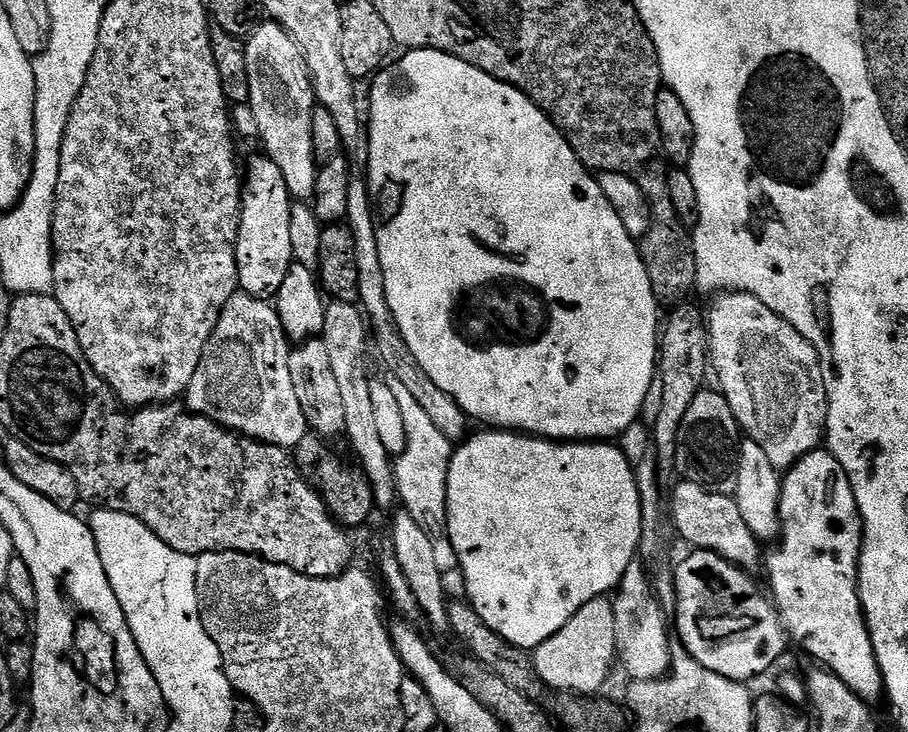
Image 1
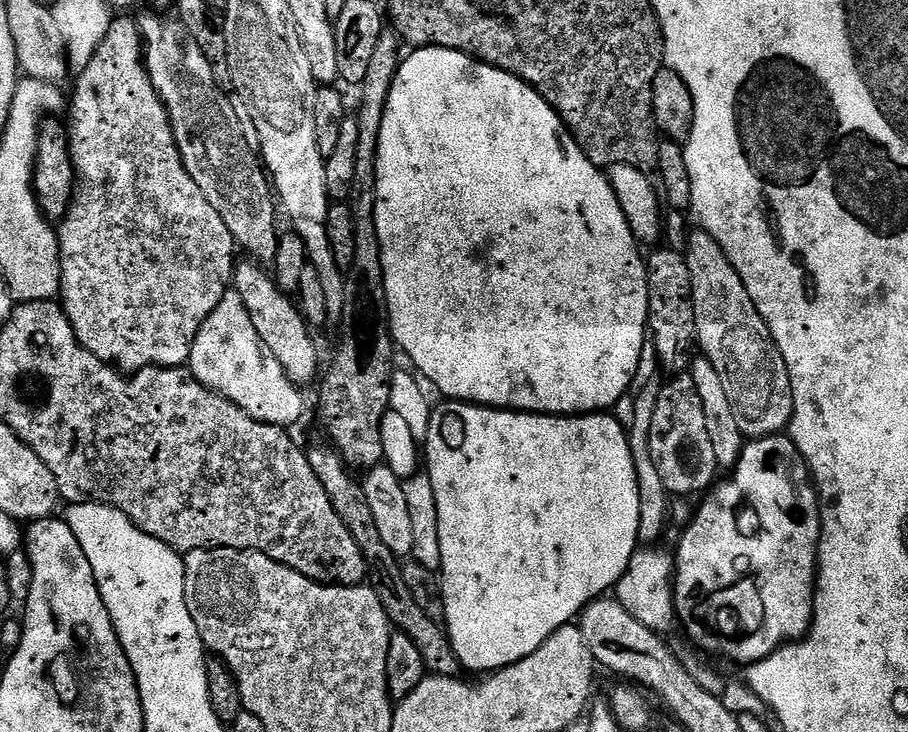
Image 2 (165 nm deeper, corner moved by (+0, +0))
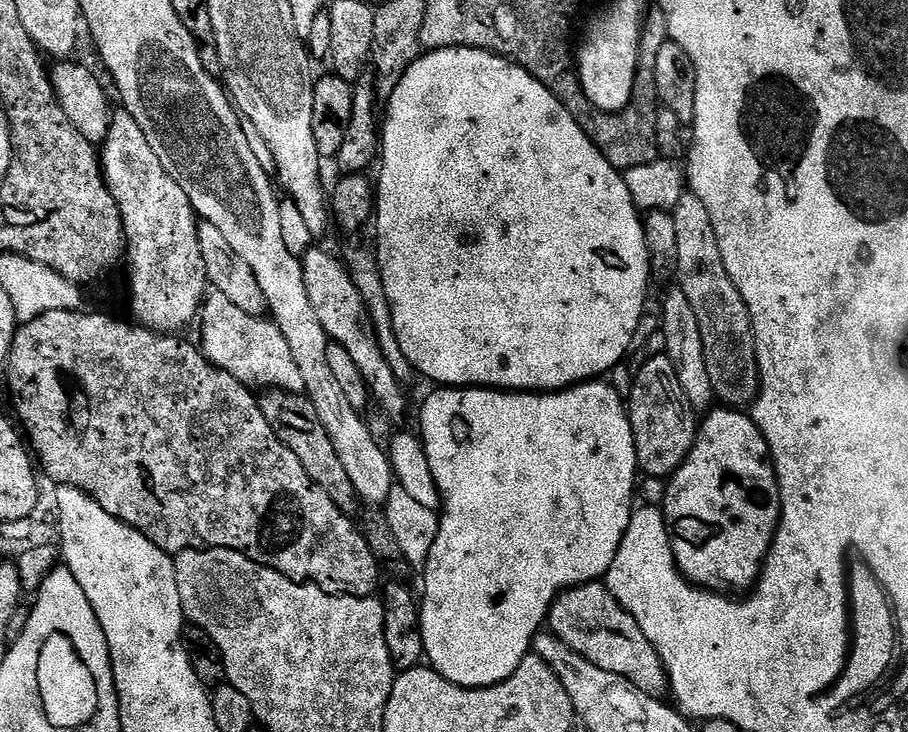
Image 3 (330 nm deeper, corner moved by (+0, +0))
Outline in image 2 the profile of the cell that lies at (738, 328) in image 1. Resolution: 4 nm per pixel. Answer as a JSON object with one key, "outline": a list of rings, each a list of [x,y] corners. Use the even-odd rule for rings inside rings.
{"outline":[[[696,230],[689,235],[686,259],[692,279],[698,348],[722,378],[743,435],[759,438],[783,433],[792,422],[795,394],[786,358],[782,358],[770,334],[764,313],[756,309],[738,270],[709,232]]]}

